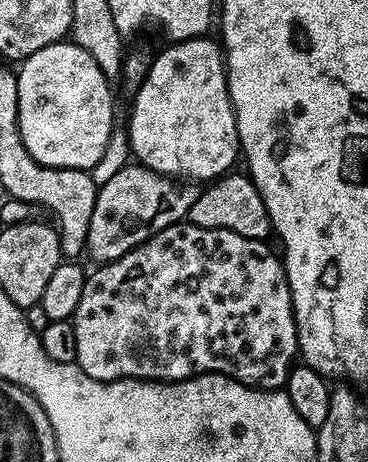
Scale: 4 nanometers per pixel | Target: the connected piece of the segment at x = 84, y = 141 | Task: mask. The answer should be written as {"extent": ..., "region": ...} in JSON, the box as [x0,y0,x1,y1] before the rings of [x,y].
{"extent":[17,40,114,171],"region":[[[65,40],[63,42],[55,42],[46,48],[38,48],[38,52],[34,52],[29,58],[25,58],[19,63],[17,78],[18,90],[18,112],[17,124],[20,126],[21,140],[24,141],[26,148],[29,150],[30,156],[44,166],[53,166],[62,169],[82,169],[89,171],[102,159],[102,154],[106,152],[107,142],[111,138],[114,127],[112,120],[112,90],[110,81],[103,74],[102,69],[95,63],[94,57],[90,53],[84,51],[76,42]]]}

